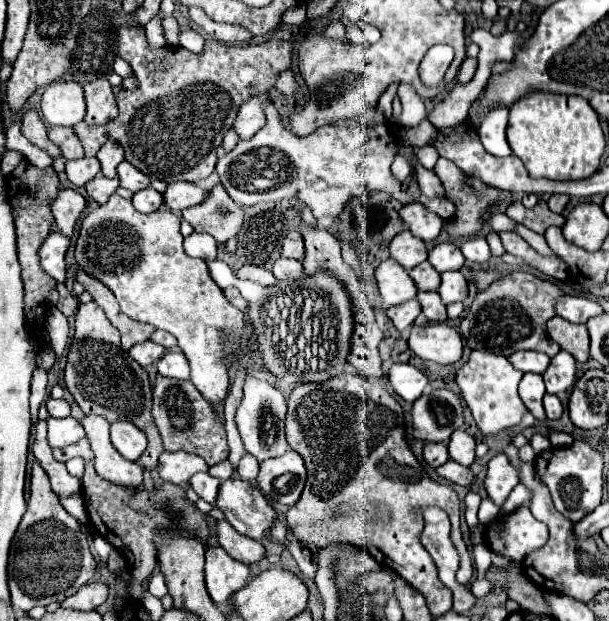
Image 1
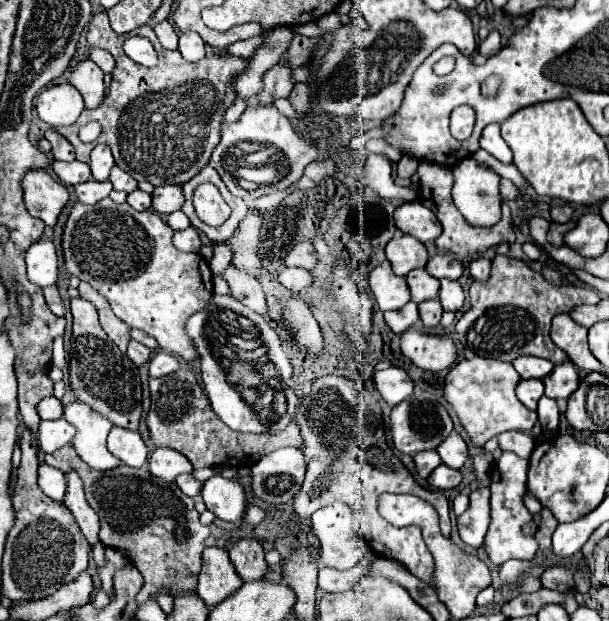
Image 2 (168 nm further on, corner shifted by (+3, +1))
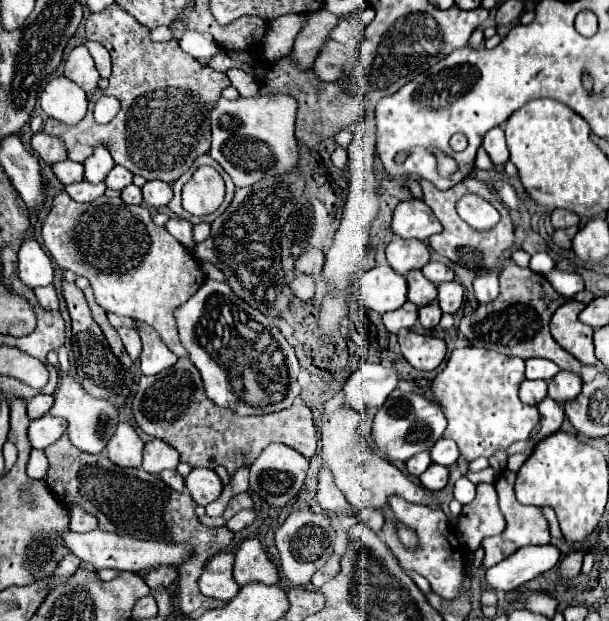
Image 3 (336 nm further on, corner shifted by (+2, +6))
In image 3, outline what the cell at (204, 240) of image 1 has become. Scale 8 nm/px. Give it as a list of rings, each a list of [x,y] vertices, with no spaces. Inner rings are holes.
[[[170,217],[170,221],[166,223],[166,229],[186,247],[194,247],[196,241],[194,241],[194,235],[192,235],[192,225],[186,221],[186,219],[180,219],[180,217]]]

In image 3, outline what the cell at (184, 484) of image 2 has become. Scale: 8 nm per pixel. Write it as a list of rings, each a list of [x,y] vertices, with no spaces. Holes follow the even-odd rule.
[[[172,469],[172,471],[162,471],[160,477],[162,477],[162,481],[164,481],[166,485],[170,485],[172,489],[176,489],[176,491],[186,491],[184,477],[182,477],[176,469]]]

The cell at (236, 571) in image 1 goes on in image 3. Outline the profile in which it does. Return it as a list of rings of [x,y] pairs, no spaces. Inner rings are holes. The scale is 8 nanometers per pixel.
[[[218,553],[214,555],[200,579],[198,579],[198,587],[206,597],[212,599],[220,599],[220,601],[230,601],[236,593],[238,593],[238,583],[232,577],[232,565],[234,565],[234,555],[232,553]]]

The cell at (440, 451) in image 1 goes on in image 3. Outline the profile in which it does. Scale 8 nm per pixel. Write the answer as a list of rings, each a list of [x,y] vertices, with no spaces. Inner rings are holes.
[[[418,453],[418,455],[410,457],[410,461],[406,461],[408,473],[412,473],[412,475],[422,475],[430,465],[432,465],[430,453]]]

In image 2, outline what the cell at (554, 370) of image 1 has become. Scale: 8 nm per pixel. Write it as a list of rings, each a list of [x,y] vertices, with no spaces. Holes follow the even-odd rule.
[[[571,362],[555,366],[549,376],[543,378],[547,398],[569,398],[579,386],[579,374]]]

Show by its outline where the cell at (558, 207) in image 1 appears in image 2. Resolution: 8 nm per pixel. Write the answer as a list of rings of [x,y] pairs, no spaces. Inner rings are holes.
[[[565,204],[565,206],[557,206],[557,208],[553,208],[551,210],[551,218],[553,218],[553,222],[569,222],[571,220],[571,216],[573,216],[573,208],[569,206],[569,204]]]

